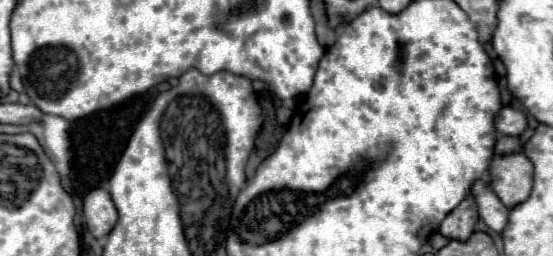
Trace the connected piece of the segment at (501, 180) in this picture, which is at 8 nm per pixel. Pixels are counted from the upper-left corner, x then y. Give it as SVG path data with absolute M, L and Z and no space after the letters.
M495 155L489 167L489 175L491 187L495 195L501 199L501 203L505 203L505 207L513 209L515 205L529 199L533 187L533 163L527 155Z

